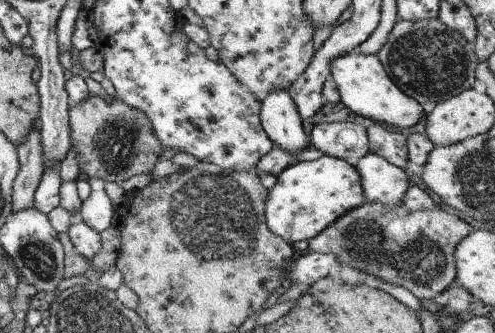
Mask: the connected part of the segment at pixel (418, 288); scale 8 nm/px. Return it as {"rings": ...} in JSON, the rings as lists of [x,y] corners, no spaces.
{"rings":[[[365,201],[309,239],[308,249],[335,255],[341,265],[403,286],[423,302],[433,300],[456,279],[455,250],[473,231],[469,223],[439,207],[411,211],[403,205],[383,207],[381,203]]]}

